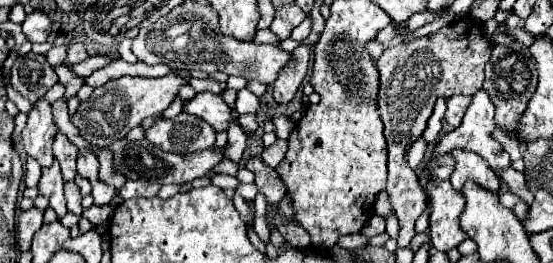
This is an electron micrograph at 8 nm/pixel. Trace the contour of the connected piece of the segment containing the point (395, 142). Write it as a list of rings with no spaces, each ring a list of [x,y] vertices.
[[[462,17],[462,19],[456,19],[454,25],[442,27],[440,31],[436,31],[430,37],[422,37],[422,39],[386,49],[380,55],[380,59],[376,61],[378,73],[380,73],[378,113],[380,113],[380,119],[384,123],[384,137],[388,143],[388,185],[386,185],[386,191],[392,197],[392,203],[396,209],[396,219],[400,223],[398,247],[408,247],[410,239],[414,237],[414,221],[426,209],[426,193],[418,183],[418,175],[408,167],[408,161],[406,161],[408,149],[412,147],[412,143],[416,139],[422,137],[422,133],[426,129],[426,121],[432,115],[432,109],[434,109],[438,95],[444,95],[444,97],[474,95],[478,89],[482,89],[482,83],[484,83],[484,65],[490,59],[490,45],[484,43],[484,37],[482,37],[484,33],[482,33],[480,23],[470,21],[472,17]]]

